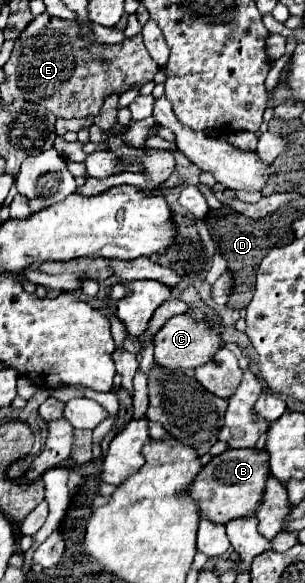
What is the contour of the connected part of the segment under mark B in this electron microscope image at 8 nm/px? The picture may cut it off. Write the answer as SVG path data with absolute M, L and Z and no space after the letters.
M245 448L245 450L225 450L215 456L203 470L197 474L189 496L197 500L201 506L201 516L209 518L215 524L227 524L235 518L255 516L265 492L265 482L271 476L269 472L269 456L267 450Z

